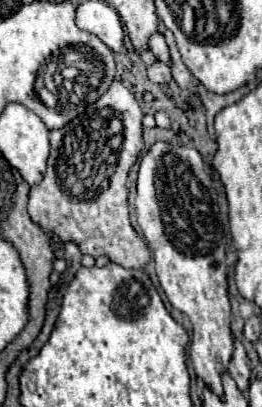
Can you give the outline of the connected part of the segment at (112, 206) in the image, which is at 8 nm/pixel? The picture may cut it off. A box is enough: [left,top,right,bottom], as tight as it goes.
[29,82,151,268]

